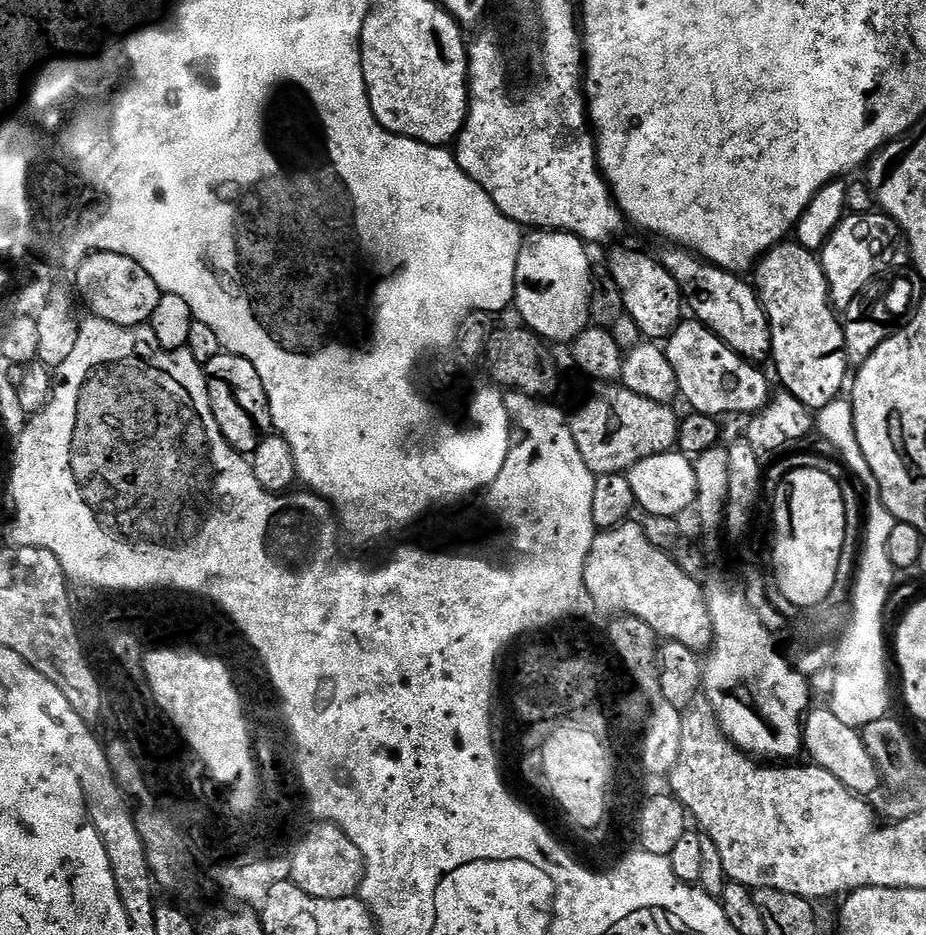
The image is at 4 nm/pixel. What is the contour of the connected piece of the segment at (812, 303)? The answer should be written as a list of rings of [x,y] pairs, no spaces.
[[[795,242],[778,244],[754,270],[754,287],[772,327],[771,363],[776,363],[783,391],[811,410],[841,399],[850,380],[844,325],[828,298],[828,283],[819,255]]]

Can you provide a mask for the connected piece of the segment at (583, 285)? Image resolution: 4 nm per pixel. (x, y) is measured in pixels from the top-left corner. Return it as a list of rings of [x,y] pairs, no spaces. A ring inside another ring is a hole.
[[[536,230],[532,237],[525,239],[520,246],[518,266],[516,267],[516,299],[515,311],[520,311],[520,316],[525,325],[533,332],[544,337],[549,342],[565,340],[571,342],[584,328],[589,327],[590,317],[588,307],[592,297],[592,274],[594,264],[588,261],[589,249],[585,241],[579,240],[574,234],[559,230]]]

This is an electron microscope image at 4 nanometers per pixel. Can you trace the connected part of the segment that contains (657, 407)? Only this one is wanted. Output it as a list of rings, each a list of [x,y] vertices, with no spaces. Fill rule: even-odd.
[[[588,380],[580,388],[580,401],[577,402],[576,409],[570,412],[570,423],[578,454],[582,454],[586,466],[596,476],[615,472],[627,473],[640,459],[671,451],[679,443],[680,418],[673,410],[671,405],[651,402],[648,398],[634,394],[634,390],[625,388],[623,383]]]

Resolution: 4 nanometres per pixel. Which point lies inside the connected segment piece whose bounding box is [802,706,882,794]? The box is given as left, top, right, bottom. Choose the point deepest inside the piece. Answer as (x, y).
(834, 745)

